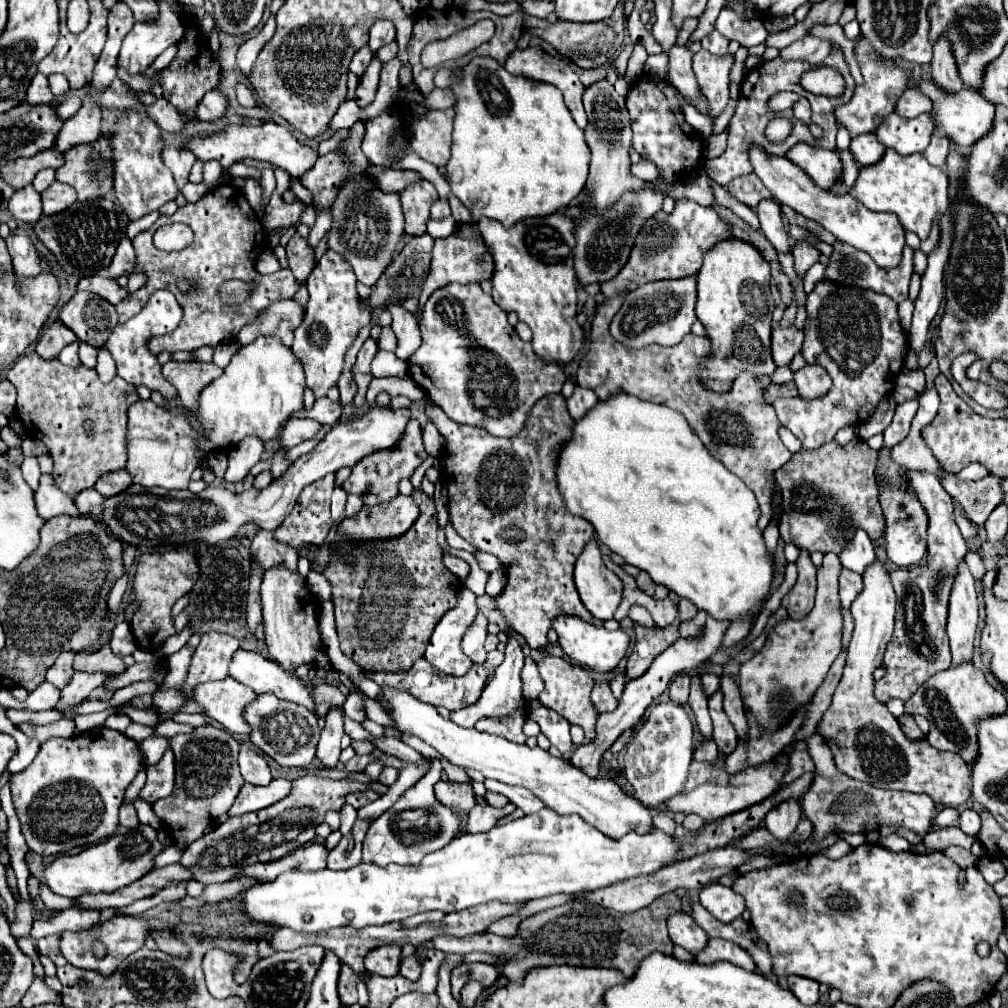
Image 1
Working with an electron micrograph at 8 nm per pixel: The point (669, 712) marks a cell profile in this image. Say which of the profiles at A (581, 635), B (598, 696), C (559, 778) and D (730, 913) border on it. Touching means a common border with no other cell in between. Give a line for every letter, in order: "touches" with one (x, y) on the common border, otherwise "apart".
A: apart
B: apart
C: touches (643, 804)
D: apart

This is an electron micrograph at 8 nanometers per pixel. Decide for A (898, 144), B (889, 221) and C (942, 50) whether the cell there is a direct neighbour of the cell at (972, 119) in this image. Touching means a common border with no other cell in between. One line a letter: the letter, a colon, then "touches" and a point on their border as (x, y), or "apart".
A: touches (933, 121)
B: apart
C: touches (944, 88)

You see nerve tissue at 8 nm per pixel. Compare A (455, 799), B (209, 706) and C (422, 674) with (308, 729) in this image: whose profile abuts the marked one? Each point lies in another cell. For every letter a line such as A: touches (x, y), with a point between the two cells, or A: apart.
A: apart
B: touches (244, 717)
C: apart

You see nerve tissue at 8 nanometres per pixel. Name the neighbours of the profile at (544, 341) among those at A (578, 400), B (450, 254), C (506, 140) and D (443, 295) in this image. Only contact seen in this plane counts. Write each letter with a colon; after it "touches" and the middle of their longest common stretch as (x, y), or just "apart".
A: apart
B: touches (486, 248)
C: touches (517, 221)
D: touches (542, 356)

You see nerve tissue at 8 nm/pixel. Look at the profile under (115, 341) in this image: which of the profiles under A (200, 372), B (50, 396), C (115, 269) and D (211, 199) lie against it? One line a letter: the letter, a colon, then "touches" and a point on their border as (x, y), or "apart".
A: touches (168, 381)
B: touches (125, 380)
C: apart
D: touches (166, 332)

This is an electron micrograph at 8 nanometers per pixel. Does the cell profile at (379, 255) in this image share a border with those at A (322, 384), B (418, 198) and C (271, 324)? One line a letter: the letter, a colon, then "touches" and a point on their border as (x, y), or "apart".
A: touches (346, 261)
B: touches (402, 214)
C: apart

